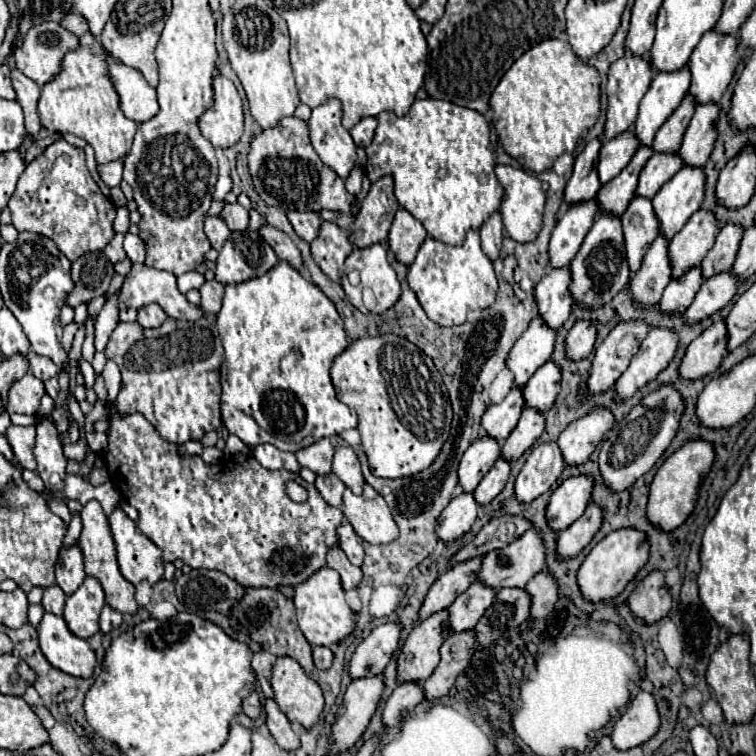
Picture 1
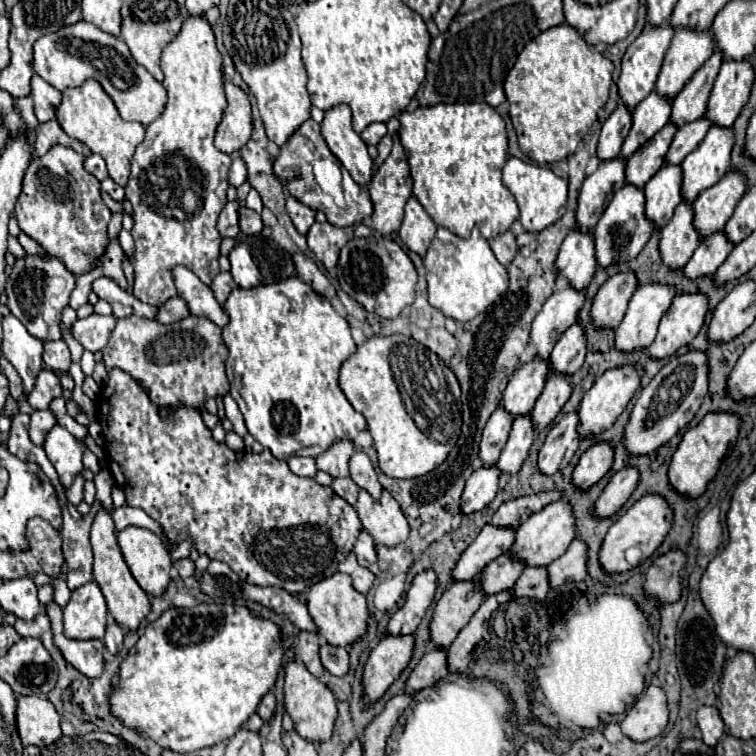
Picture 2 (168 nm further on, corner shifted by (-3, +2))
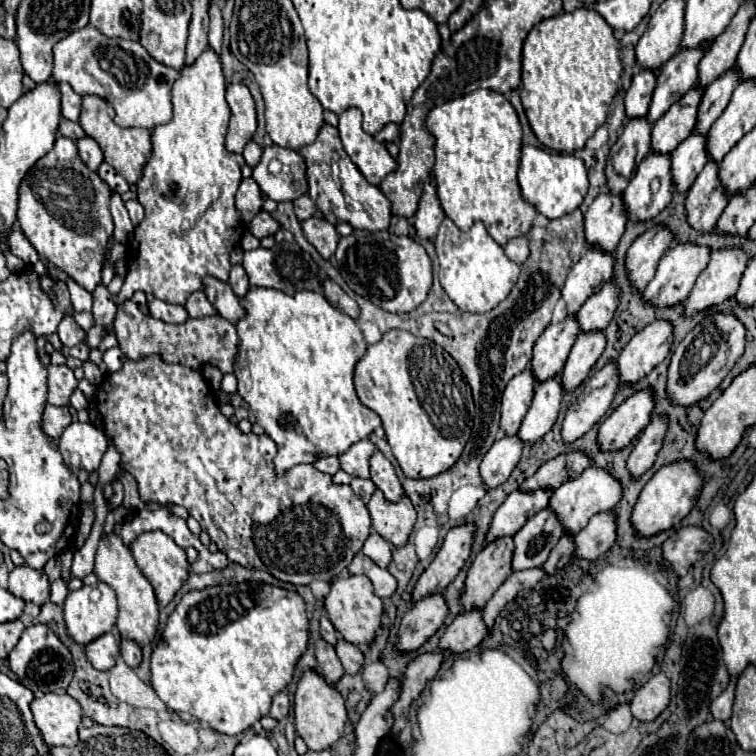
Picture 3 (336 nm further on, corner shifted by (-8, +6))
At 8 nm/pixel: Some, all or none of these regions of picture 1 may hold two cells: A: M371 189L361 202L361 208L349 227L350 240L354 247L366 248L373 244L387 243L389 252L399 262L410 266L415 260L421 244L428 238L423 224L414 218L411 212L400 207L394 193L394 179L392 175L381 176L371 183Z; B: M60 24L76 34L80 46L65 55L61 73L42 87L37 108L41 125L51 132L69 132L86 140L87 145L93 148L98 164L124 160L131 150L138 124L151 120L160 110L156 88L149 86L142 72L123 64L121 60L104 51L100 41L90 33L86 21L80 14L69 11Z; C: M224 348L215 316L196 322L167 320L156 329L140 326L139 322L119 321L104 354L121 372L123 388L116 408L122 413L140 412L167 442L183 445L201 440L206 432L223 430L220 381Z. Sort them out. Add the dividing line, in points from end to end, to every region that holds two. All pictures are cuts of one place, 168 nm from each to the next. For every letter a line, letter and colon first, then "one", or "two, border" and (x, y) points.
A: two, border (400, 207), (396, 211), (388, 229), (387, 242)
B: two, border (104, 51), (105, 72), (116, 92), (120, 110), (127, 118), (133, 119), (138, 123)
C: one

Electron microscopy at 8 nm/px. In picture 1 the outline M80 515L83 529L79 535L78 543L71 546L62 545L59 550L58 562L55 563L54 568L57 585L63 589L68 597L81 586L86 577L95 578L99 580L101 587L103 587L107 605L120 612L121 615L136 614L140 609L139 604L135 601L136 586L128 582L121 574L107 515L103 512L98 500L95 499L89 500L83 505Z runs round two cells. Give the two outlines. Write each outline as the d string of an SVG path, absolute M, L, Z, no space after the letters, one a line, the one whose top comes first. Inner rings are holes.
M95 499L89 500L89 502L83 505L80 515L83 529L79 535L78 544L84 554L86 577L99 580L105 594L105 603L111 606L113 610L117 610L121 615L136 614L140 609L139 604L135 601L136 586L128 582L123 574L121 574L118 566L115 542L107 515L103 512L98 500Z
M78 543L71 546L62 545L58 554L58 562L55 563L54 574L57 585L63 589L67 597L81 586L86 578L86 572L84 554Z

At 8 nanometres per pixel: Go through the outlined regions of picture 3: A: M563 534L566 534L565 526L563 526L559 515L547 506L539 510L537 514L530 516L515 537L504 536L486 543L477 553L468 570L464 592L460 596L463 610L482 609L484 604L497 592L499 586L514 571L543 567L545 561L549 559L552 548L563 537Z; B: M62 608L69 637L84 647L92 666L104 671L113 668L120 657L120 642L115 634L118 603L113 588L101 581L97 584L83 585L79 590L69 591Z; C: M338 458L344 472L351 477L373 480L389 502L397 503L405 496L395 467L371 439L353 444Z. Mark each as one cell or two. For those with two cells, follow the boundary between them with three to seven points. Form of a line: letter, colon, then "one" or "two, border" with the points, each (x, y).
A: two, border (514, 537), (511, 560), (513, 571)
B: two, border (114, 632), (103, 633), (84, 647)
C: two, border (377, 451), (372, 454), (369, 461), (370, 478)

